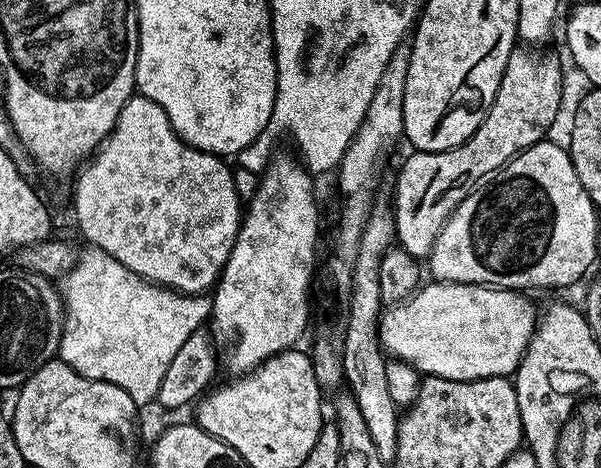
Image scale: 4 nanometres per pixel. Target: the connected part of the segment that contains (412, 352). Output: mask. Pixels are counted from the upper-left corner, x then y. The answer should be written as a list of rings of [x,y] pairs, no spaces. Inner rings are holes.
[[[428,281],[421,286],[419,291],[414,292],[404,303],[389,306],[381,314],[378,322],[378,338],[380,346],[389,356],[401,359],[403,363],[409,363],[411,367],[420,372],[421,376],[427,377],[437,375],[446,377],[450,381],[474,381],[475,379],[489,379],[490,377],[515,376],[520,368],[522,357],[526,353],[529,341],[532,340],[532,332],[536,330],[538,322],[538,311],[532,308],[529,296],[522,291],[513,291],[507,287],[485,287],[483,283],[441,283],[439,281]]]

